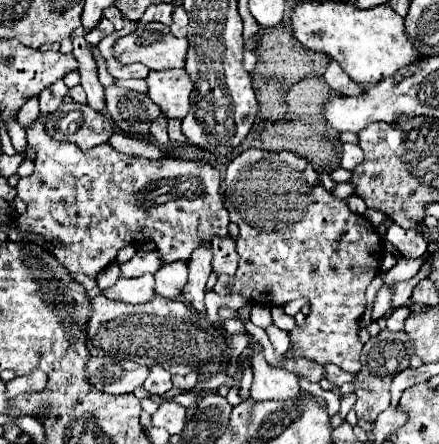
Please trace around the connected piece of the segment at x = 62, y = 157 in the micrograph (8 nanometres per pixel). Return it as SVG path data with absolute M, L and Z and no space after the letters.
M36 120L28 128L26 136L28 146L36 150L36 160L34 174L28 178L20 178L20 182L16 184L18 198L26 204L26 212L16 218L16 226L18 232L40 236L44 244L52 244L54 248L50 250L50 254L70 274L86 274L96 280L100 272L116 260L116 252L134 242L152 240L162 264L168 264L180 260L186 262L196 248L200 248L202 244L210 244L214 236L228 236L230 220L220 194L220 174L210 164L178 158L134 158L116 152L108 144L82 152L72 142L54 140L44 130L44 124L40 120Z

